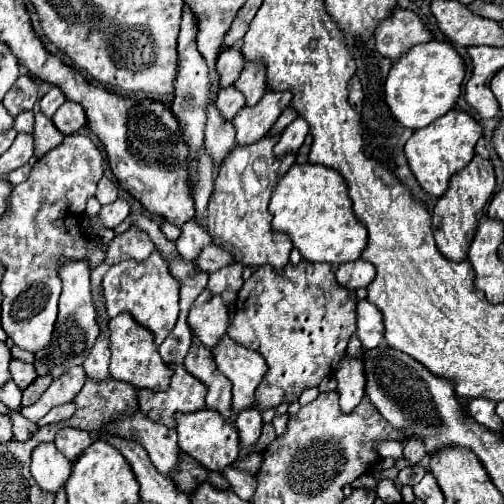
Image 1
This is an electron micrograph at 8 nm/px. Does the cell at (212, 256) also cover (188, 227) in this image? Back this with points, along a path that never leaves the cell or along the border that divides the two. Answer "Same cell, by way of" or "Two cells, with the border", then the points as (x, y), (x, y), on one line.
Two cells, with the border (194, 261), (197, 258), (197, 253), (199, 253), (199, 251), (202, 248), (205, 248), (205, 245), (212, 243)

